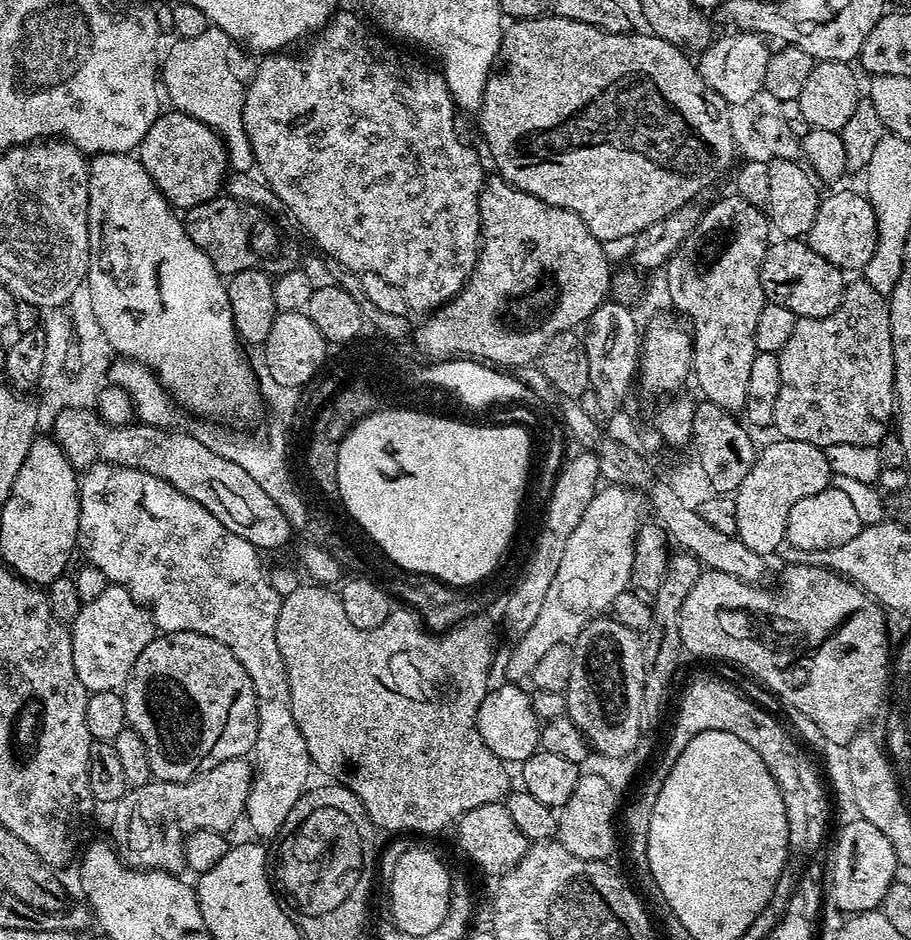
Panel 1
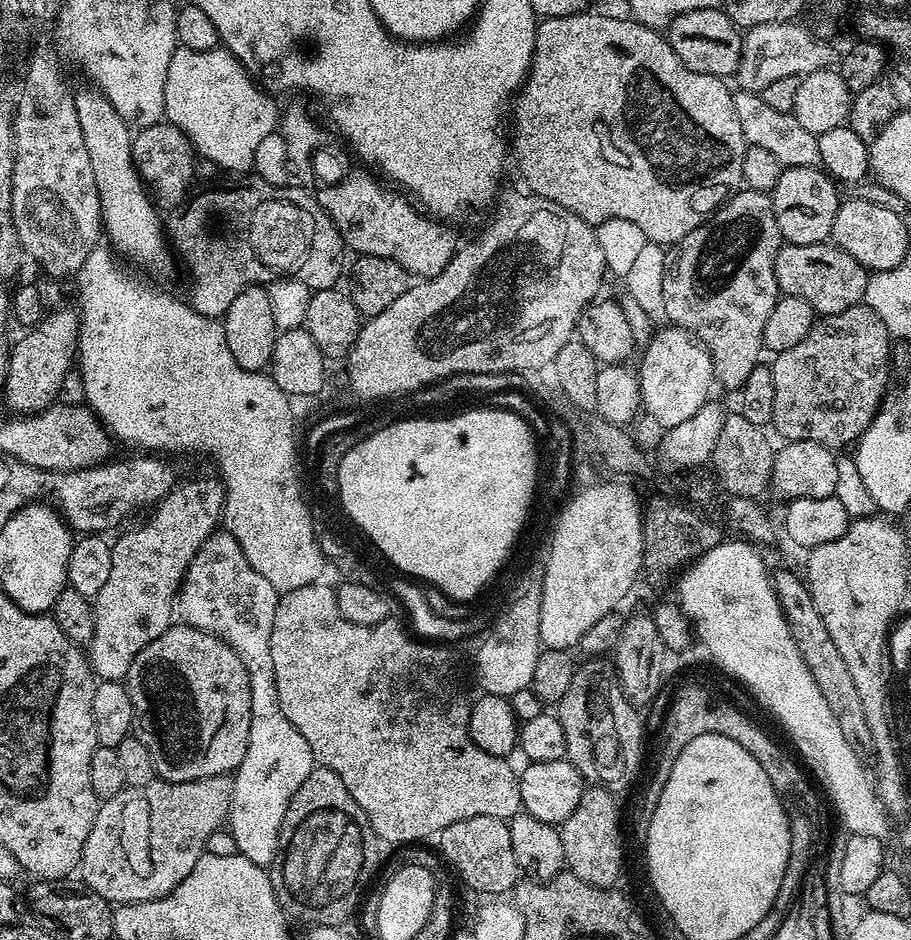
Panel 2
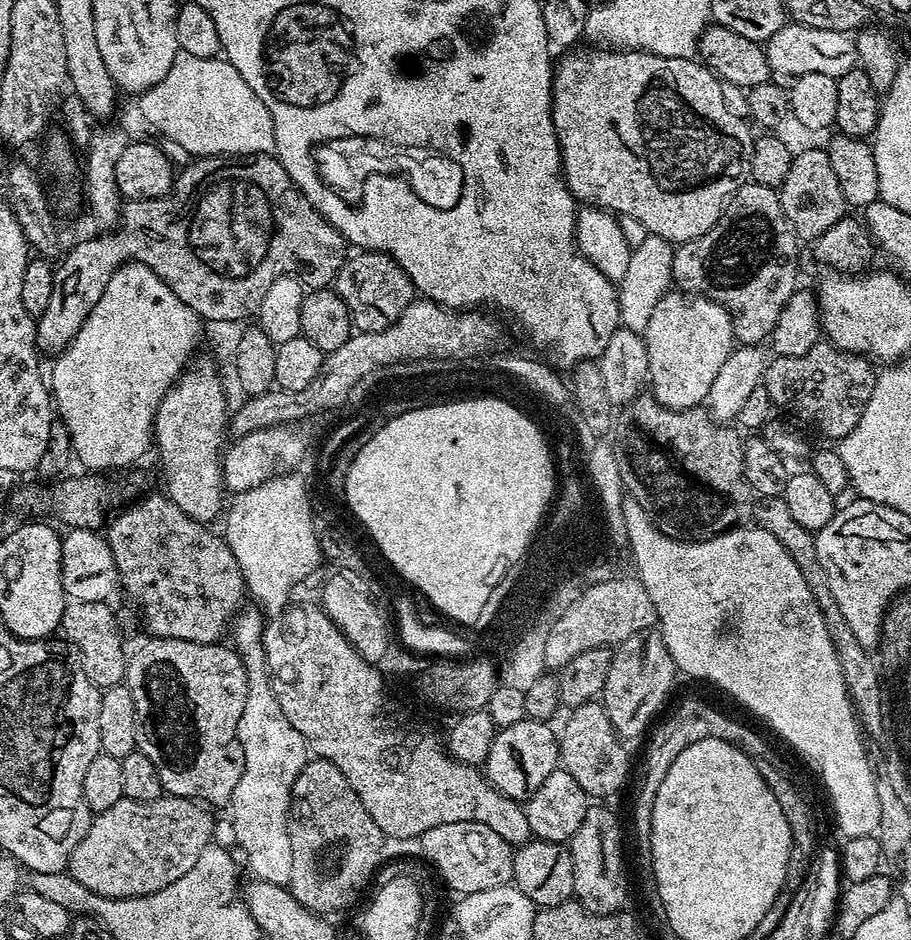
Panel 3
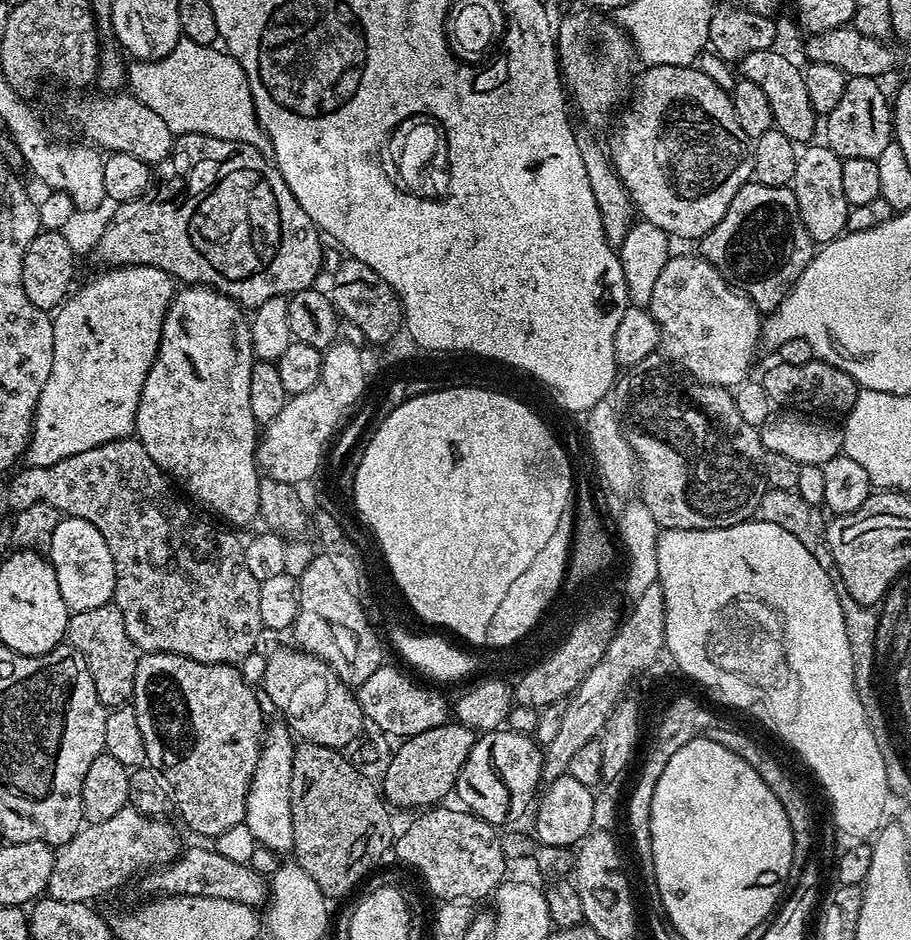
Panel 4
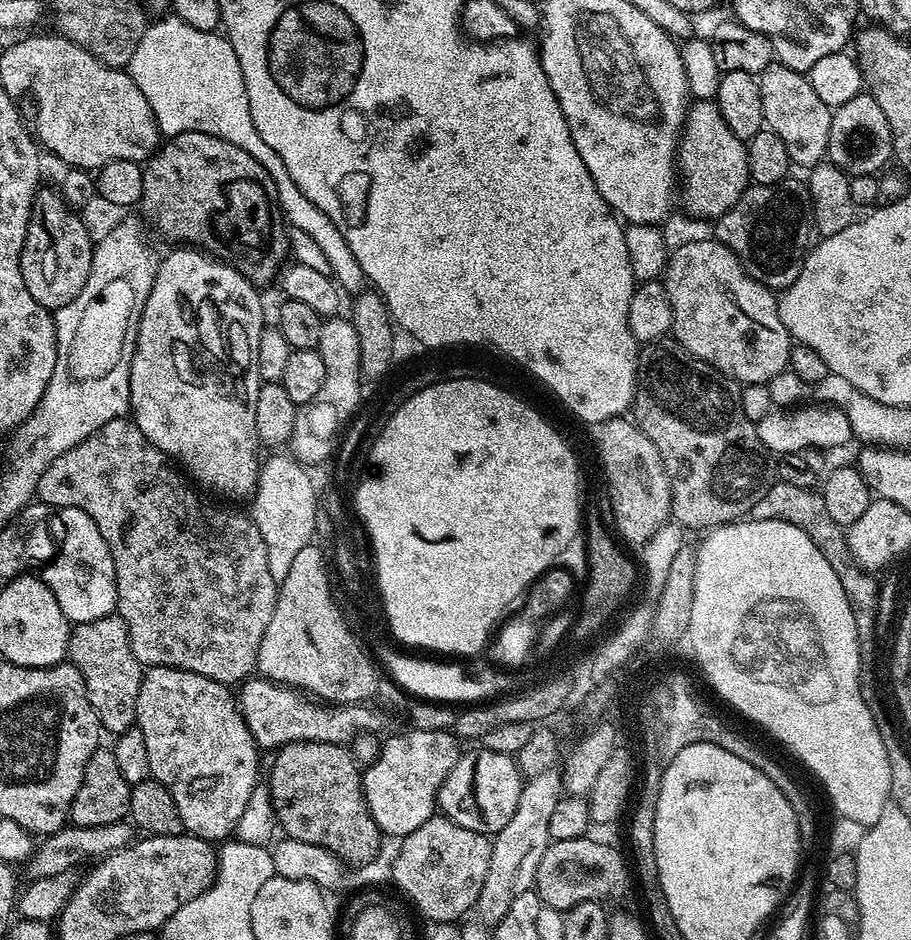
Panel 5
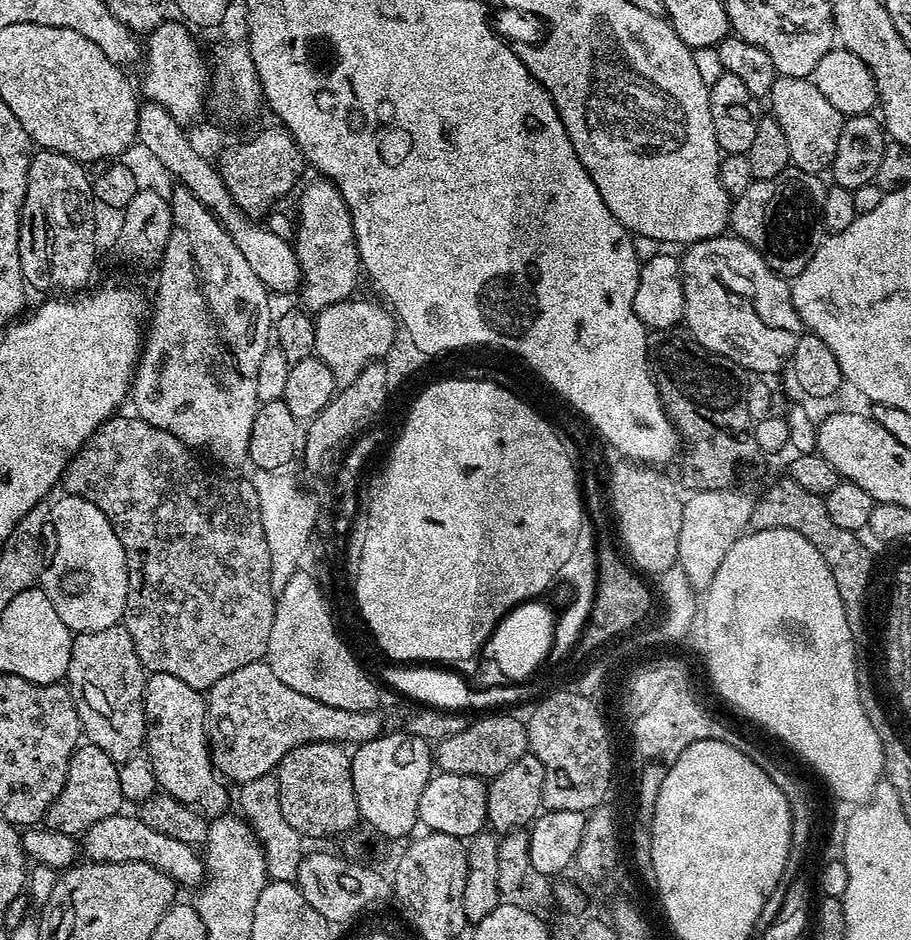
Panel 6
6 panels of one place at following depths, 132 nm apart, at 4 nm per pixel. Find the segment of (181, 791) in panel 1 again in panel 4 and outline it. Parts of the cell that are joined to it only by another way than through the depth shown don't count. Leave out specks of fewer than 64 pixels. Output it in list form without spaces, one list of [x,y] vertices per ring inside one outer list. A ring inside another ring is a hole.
[[[129,806],[104,822],[81,827],[78,835],[55,851],[54,868],[48,883],[49,899],[89,903],[100,894],[120,887],[131,876],[143,875],[176,859],[180,845],[168,822],[159,817],[144,816]]]

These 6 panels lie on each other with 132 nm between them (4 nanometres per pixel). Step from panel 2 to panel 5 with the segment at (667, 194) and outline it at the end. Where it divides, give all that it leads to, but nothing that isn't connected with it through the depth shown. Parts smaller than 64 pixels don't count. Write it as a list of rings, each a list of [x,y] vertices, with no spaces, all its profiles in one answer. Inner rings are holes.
[[[697,99],[684,118],[678,149],[678,176],[682,181],[682,204],[684,200],[684,208],[692,216],[719,218],[735,206],[744,189],[749,187],[748,145],[734,134],[734,130],[730,130],[730,126],[726,126],[726,118],[722,118],[718,106],[711,99]]]

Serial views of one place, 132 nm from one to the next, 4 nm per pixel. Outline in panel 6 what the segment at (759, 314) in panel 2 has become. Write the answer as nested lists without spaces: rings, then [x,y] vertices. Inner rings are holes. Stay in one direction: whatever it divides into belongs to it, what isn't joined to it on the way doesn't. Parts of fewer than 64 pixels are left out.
[[[788,167],[782,174],[774,174],[774,178],[753,180],[741,196],[732,200],[732,215],[730,217],[731,231],[740,240],[746,241],[779,276],[794,278],[806,270],[806,262],[814,258],[814,250],[818,250],[820,241],[826,235],[824,226],[824,193],[826,184],[815,172],[803,172],[797,168]]]

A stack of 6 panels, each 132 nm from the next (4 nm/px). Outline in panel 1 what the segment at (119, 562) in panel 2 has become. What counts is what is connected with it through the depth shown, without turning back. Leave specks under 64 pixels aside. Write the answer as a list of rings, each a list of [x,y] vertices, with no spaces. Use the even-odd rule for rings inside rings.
[[[109,584],[99,598],[94,598],[94,602],[81,604],[78,618],[72,620],[70,631],[74,674],[78,674],[78,682],[82,682],[84,689],[91,694],[123,689],[134,662],[138,662],[138,654],[146,650],[158,629],[151,612],[144,605],[139,604],[122,586]]]

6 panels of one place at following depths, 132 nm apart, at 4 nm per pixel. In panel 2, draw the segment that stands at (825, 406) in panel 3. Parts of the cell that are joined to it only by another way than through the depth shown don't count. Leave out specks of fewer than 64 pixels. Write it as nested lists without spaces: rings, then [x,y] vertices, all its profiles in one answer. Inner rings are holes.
[[[861,302],[850,306],[850,310],[842,310],[842,314],[834,314],[817,319],[812,325],[810,334],[806,334],[806,338],[802,338],[802,342],[798,342],[798,346],[790,346],[790,350],[782,350],[775,353],[774,359],[771,361],[770,367],[774,374],[774,414],[772,415],[771,427],[776,428],[776,432],[780,436],[785,436],[785,441],[809,440],[810,442],[818,442],[822,446],[833,450],[840,450],[843,444],[848,446],[855,445],[862,433],[868,429],[870,422],[876,417],[880,410],[880,405],[884,403],[888,392],[888,359],[892,356],[893,341],[890,339],[886,326],[882,322],[882,318],[878,318],[878,314],[874,314],[874,310],[870,310],[867,304]]]

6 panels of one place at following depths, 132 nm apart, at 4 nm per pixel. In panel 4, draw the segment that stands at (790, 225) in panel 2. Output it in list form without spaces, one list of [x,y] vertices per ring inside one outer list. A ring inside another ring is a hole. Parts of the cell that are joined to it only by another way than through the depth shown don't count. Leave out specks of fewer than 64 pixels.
[[[812,142],[808,148],[796,157],[796,169],[790,185],[794,198],[798,202],[798,214],[802,218],[802,226],[810,234],[810,238],[817,245],[823,246],[843,236],[848,226],[849,204],[842,186],[842,166],[844,161],[834,150],[830,150],[827,143]]]

